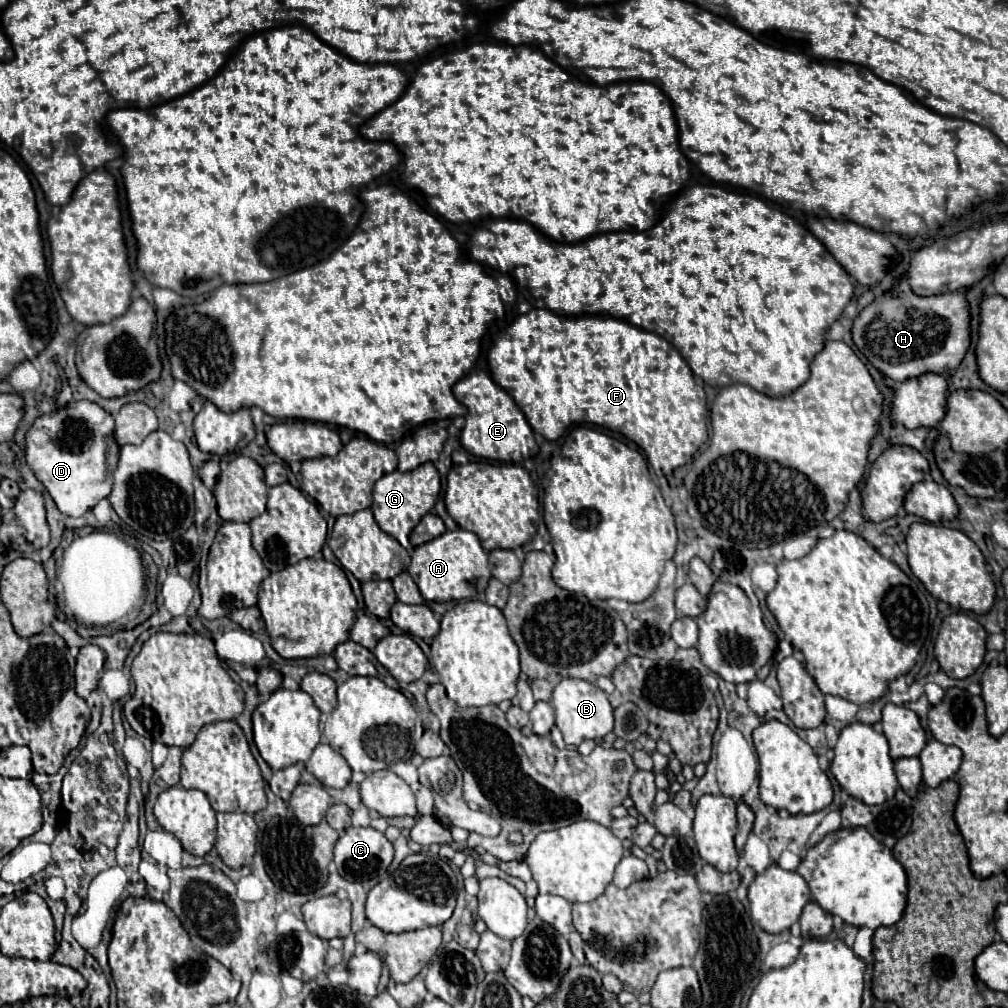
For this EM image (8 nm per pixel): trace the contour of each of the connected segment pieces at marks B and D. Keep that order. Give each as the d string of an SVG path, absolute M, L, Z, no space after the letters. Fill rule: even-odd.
M563 679L553 689L551 705L555 709L557 727L563 733L567 747L577 747L585 739L603 739L609 731L613 731L613 707L609 705L607 693L593 683L581 679Z
M73 401L65 409L37 417L27 431L27 465L47 487L63 515L81 517L111 493L113 473L119 461L119 445L113 437L113 429L113 417L97 403Z

